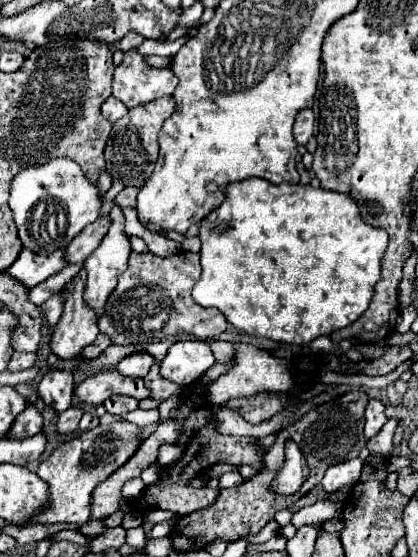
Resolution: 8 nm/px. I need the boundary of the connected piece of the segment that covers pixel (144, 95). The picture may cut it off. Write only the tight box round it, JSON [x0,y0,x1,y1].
[113,48,177,108]

